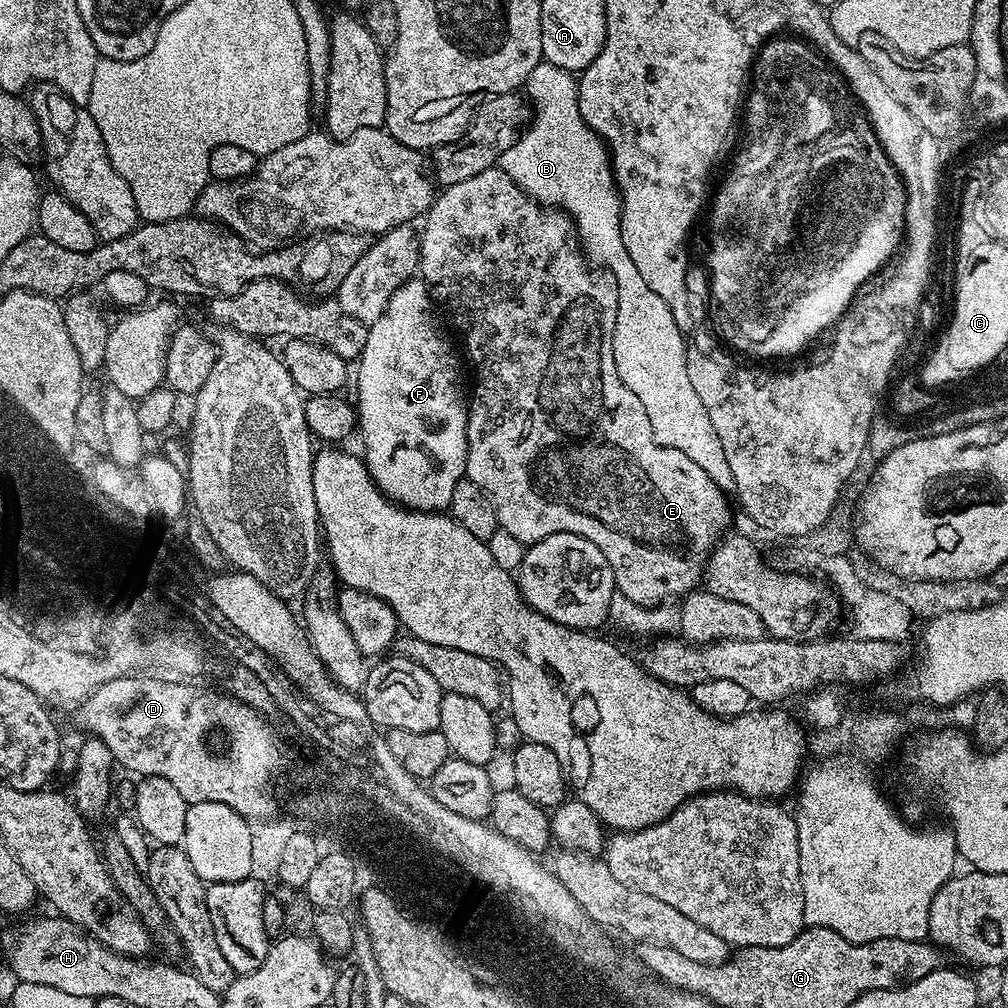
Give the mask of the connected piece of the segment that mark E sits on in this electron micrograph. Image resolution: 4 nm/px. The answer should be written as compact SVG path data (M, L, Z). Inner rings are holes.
M498 166L482 170L482 174L474 174L474 178L447 185L423 217L424 229L421 227L418 232L419 275L427 284L433 301L452 315L452 324L465 336L468 356L476 367L476 381L473 384L471 381L468 400L468 453L464 474L467 480L474 482L474 486L482 486L482 490L486 490L490 502L494 502L500 527L506 530L506 534L514 534L514 538L525 546L550 538L550 534L578 534L602 550L602 558L612 570L614 588L619 595L642 606L659 606L669 603L673 599L671 596L683 598L701 587L708 557L725 535L724 524L731 522L732 508L728 505L729 497L710 478L710 474L698 466L698 462L686 458L682 450L662 446L654 438L646 406L642 406L634 390L624 385L614 362L612 335L618 318L618 282L606 270L597 271L597 276L591 272L593 269L582 255L573 229L563 222L551 207L526 195L514 178Z

